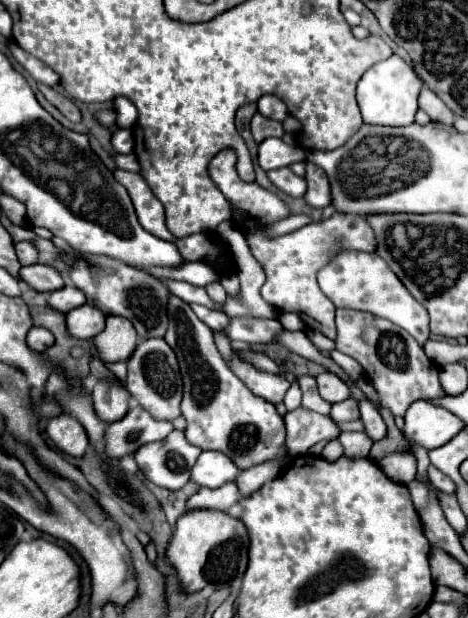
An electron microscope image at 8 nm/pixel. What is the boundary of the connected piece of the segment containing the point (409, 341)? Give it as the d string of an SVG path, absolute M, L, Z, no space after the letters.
M337 310L335 324L335 348L355 358L363 366L365 378L375 386L379 394L379 404L389 408L393 416L403 416L415 400L433 400L447 396L439 382L439 366L425 356L417 340L403 328L391 324L385 318L359 310Z

